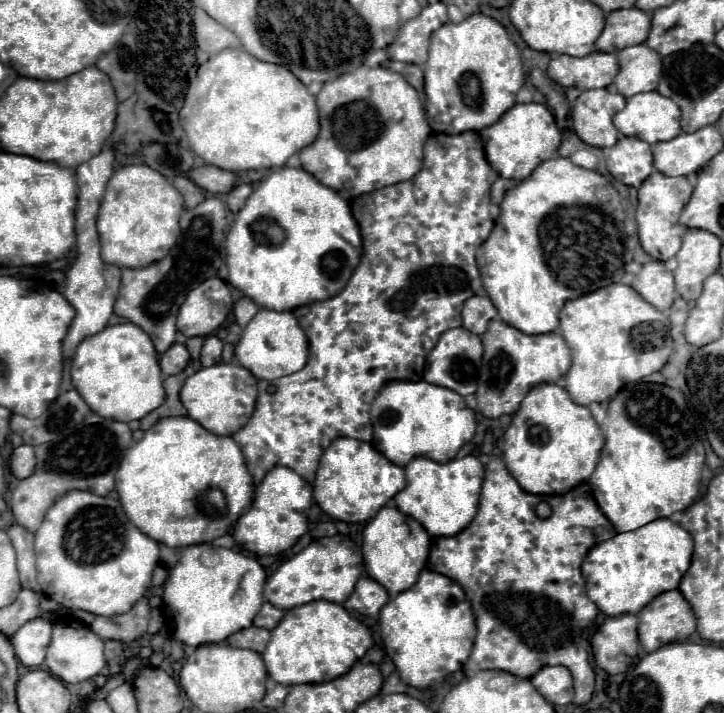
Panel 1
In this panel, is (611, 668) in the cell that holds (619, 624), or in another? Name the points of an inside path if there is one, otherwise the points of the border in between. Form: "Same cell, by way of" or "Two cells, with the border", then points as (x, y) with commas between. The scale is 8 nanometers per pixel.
Same cell, by way of (605, 648), (603, 662)

